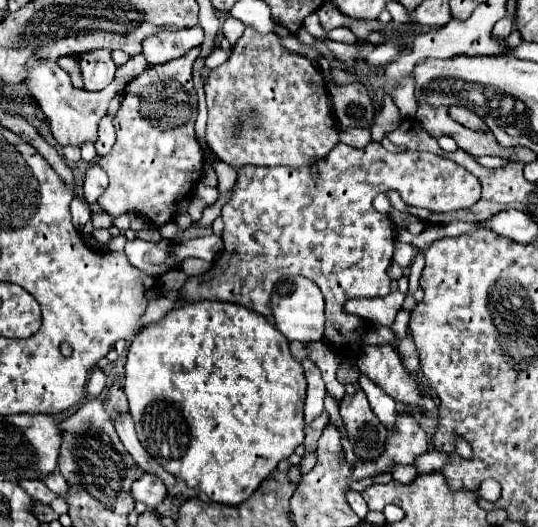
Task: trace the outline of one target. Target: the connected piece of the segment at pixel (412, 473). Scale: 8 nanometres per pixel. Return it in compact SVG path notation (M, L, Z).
M398 465L398 467L392 471L392 475L394 475L396 481L408 485L408 483L412 483L412 481L418 477L418 469L416 469L414 465Z

